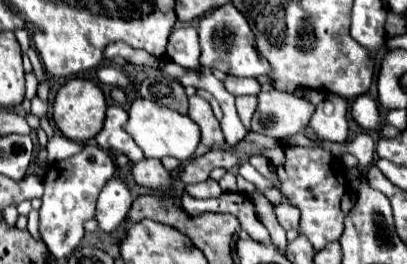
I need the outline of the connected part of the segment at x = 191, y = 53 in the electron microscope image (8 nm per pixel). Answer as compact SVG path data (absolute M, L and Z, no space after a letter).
M195 27L175 29L171 39L169 39L167 57L171 61L179 63L185 69L197 69L199 67L199 57L201 57L197 29Z

